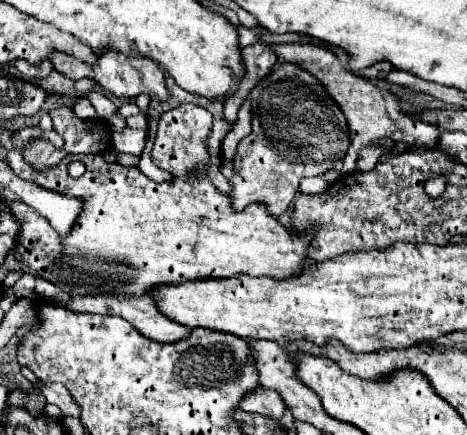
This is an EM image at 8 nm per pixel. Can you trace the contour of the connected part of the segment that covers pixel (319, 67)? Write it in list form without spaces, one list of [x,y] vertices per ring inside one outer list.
[[[277,43],[271,45],[271,51],[277,55],[277,59],[283,63],[295,63],[301,69],[309,71],[329,93],[329,97],[333,97],[333,101],[337,101],[339,109],[343,111],[347,125],[349,125],[349,151],[345,153],[343,159],[343,173],[353,173],[355,171],[355,161],[357,161],[357,151],[367,147],[371,141],[381,141],[383,137],[391,137],[395,143],[401,141],[405,145],[411,147],[437,147],[437,135],[439,129],[431,123],[423,123],[419,119],[415,119],[409,113],[401,111],[401,105],[397,101],[397,97],[393,97],[389,91],[379,89],[373,81],[363,79],[359,75],[349,73],[347,69],[341,67],[337,55],[329,49],[325,49],[323,45],[315,45],[315,43]]]

